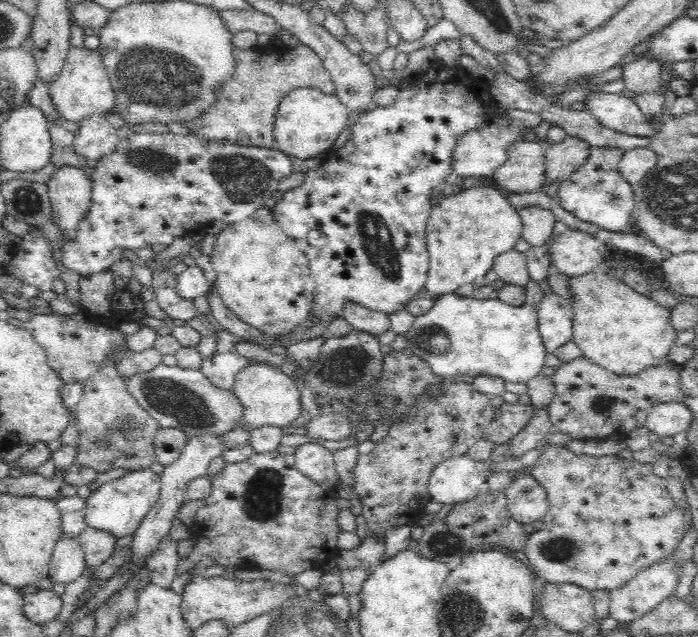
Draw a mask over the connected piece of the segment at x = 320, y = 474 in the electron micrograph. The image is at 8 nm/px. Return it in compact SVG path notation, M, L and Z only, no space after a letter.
M316 442L297 446L295 453L296 468L322 488L336 489L338 474L333 452Z

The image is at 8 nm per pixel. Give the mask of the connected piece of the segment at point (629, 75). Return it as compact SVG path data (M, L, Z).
M637 56L636 59L623 66L622 78L625 82L625 87L634 93L645 93L648 91L660 91L660 73L663 64L652 57Z

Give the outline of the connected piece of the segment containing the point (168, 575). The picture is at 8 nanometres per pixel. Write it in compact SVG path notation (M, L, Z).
M168 533L157 546L153 555L147 558L145 567L149 570L151 581L162 587L171 588L177 576L177 562L179 561L178 545Z

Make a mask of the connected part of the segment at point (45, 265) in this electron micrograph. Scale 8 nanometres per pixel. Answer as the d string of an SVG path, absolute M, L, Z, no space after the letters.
M41 227L30 228L31 231L22 238L22 248L14 248L10 264L1 270L30 286L35 286L37 290L48 291L52 290L54 278L60 278L60 271Z

